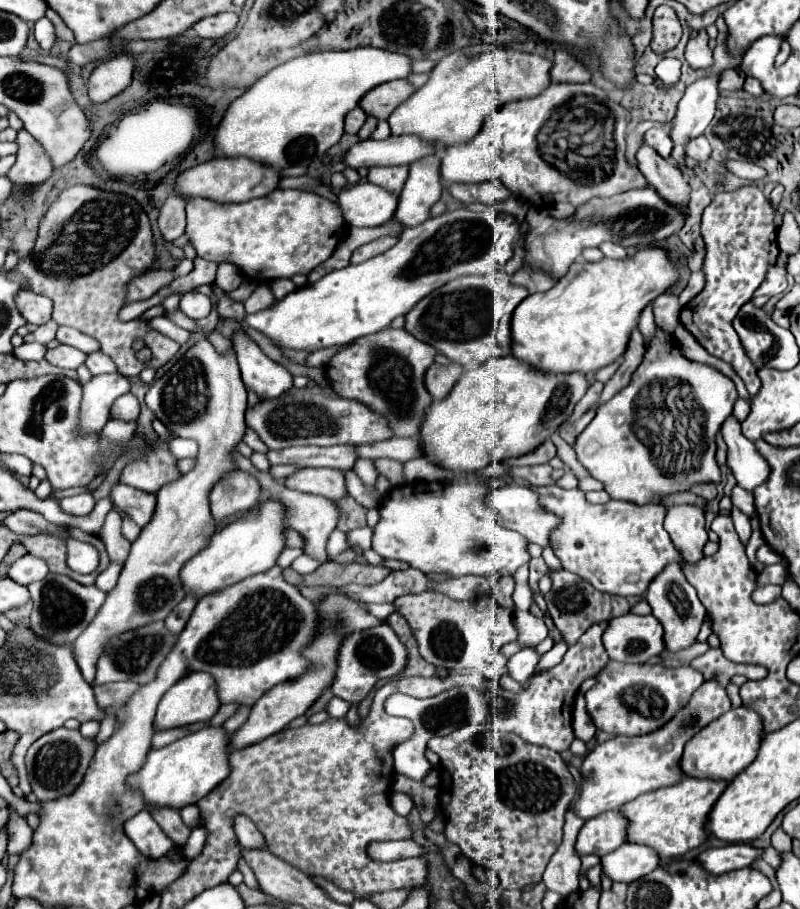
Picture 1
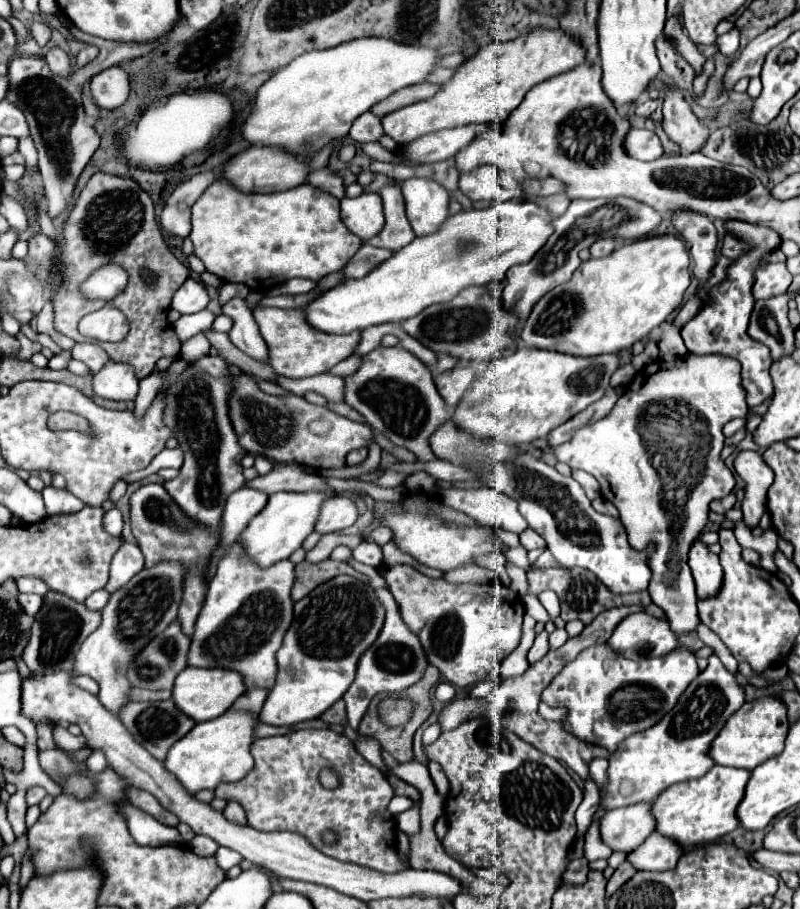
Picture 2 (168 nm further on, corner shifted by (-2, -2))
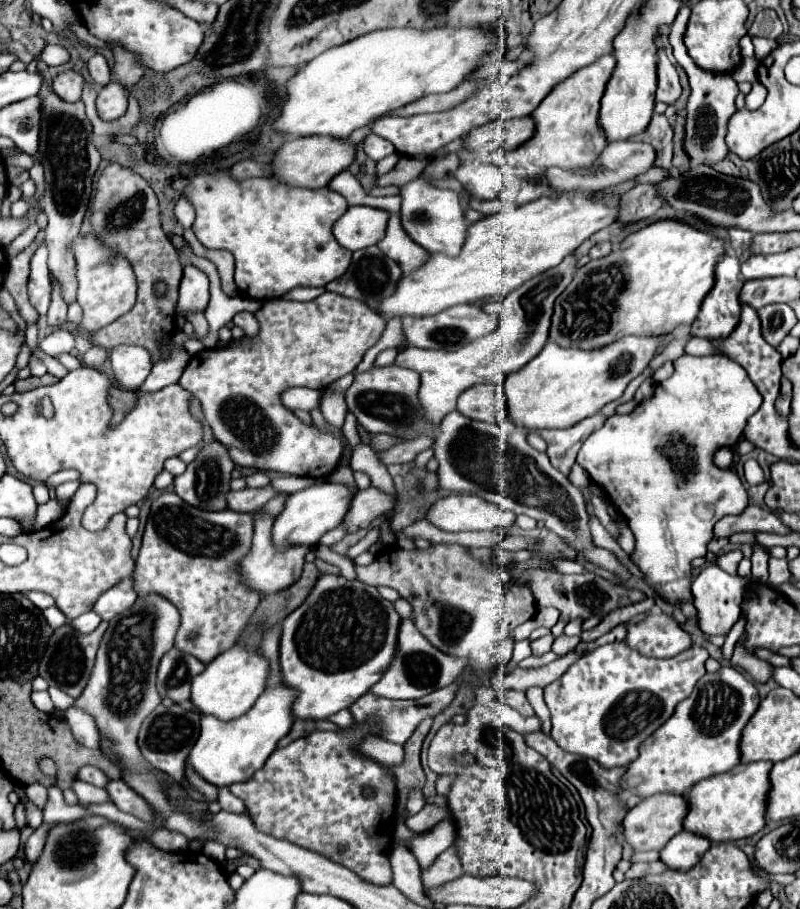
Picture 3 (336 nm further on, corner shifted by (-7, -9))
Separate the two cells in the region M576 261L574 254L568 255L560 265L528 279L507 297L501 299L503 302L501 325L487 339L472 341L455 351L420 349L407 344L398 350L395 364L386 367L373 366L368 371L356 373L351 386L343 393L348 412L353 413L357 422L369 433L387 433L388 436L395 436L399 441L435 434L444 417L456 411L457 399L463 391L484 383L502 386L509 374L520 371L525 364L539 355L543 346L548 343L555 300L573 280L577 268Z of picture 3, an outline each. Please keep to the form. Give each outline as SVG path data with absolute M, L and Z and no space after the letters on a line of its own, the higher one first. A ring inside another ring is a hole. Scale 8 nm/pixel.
M574 254L568 255L560 265L528 279L501 299L501 325L487 339L472 341L455 351L420 349L410 344L398 350L395 365L419 374L418 399L426 420L430 422L434 431L438 430L444 417L456 411L457 399L463 391L484 383L502 386L509 374L520 371L525 364L539 355L543 346L548 343L555 300L573 280L577 268L576 261Z
M399 365L371 367L363 373L356 373L345 395L348 412L353 413L357 422L369 433L387 433L399 441L414 440L420 436L435 434L430 422L426 420L418 399L420 378L417 372Z

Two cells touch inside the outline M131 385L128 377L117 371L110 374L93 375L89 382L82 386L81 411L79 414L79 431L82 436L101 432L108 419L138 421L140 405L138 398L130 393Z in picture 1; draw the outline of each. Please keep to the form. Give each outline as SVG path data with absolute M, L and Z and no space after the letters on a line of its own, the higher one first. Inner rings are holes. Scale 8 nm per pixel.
M117 371L110 374L93 375L89 382L82 386L81 411L79 414L79 431L82 436L101 432L111 419L112 405L115 400L130 393L128 377Z
M126 393L115 400L112 405L111 417L117 420L138 421L140 415L140 405L138 398L134 394Z

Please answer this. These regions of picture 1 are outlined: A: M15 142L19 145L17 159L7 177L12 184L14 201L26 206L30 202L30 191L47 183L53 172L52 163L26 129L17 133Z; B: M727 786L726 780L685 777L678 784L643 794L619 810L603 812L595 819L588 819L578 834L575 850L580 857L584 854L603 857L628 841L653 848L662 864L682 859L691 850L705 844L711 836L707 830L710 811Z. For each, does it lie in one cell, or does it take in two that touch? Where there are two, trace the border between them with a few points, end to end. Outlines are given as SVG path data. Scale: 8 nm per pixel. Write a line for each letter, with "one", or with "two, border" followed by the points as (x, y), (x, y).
A: one
B: two, border (619, 809), (628, 821), (627, 840)

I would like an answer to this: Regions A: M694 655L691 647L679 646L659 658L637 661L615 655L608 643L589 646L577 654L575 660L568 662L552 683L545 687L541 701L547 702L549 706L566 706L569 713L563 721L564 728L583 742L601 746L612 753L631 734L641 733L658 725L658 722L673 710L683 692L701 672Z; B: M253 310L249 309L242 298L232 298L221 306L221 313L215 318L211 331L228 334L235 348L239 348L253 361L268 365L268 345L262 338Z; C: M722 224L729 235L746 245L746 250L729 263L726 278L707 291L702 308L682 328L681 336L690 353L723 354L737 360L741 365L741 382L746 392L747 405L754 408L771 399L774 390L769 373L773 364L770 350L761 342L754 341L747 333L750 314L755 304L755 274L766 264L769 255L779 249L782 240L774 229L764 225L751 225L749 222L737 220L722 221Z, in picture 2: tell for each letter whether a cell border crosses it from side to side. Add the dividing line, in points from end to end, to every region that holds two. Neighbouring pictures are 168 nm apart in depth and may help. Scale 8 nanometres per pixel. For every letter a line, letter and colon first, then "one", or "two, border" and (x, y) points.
A: one
B: two, border (221, 313), (225, 313), (232, 321), (233, 325), (228, 333)
C: one

